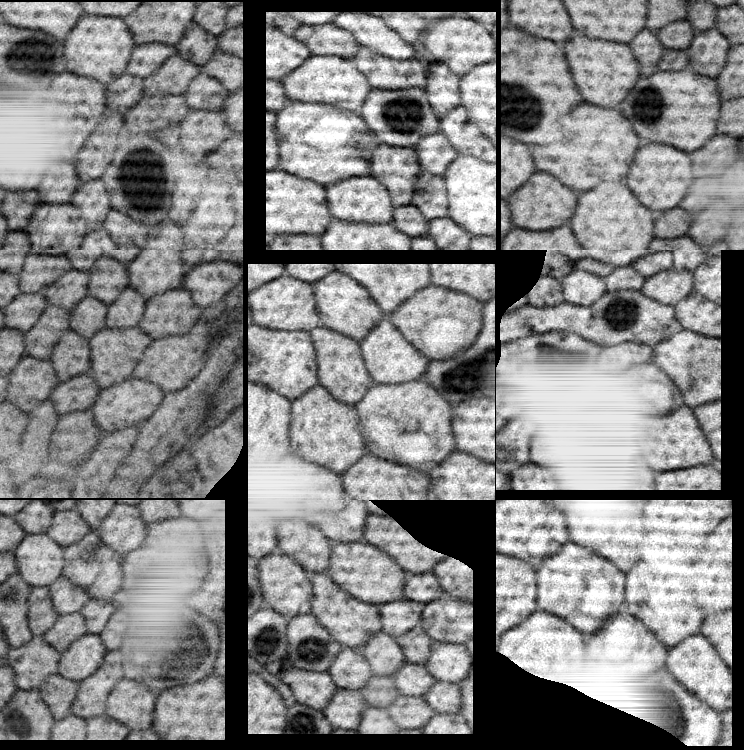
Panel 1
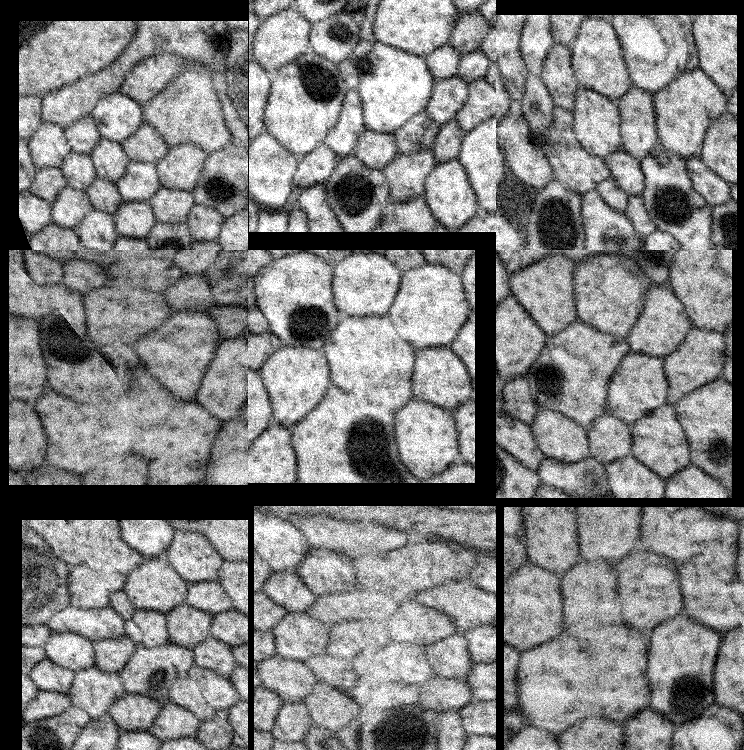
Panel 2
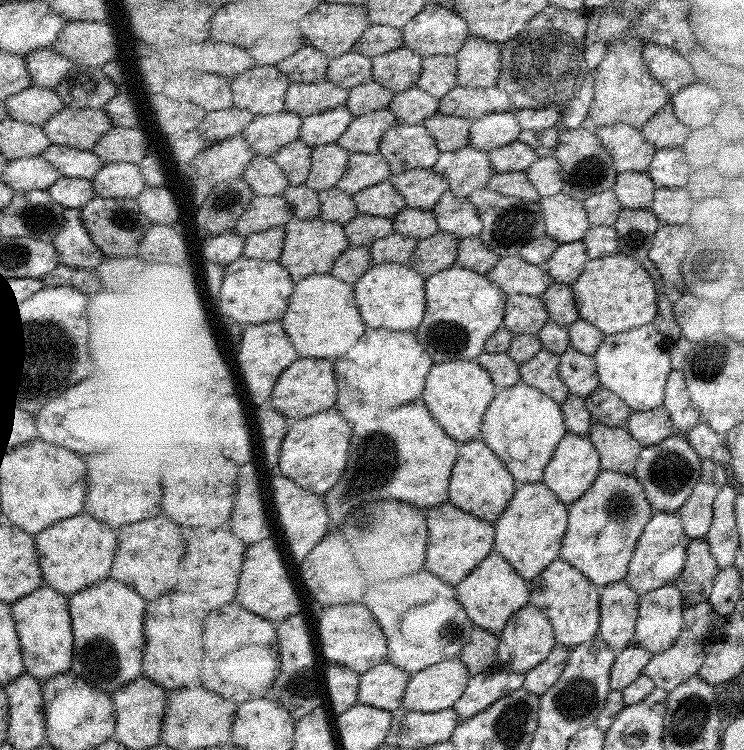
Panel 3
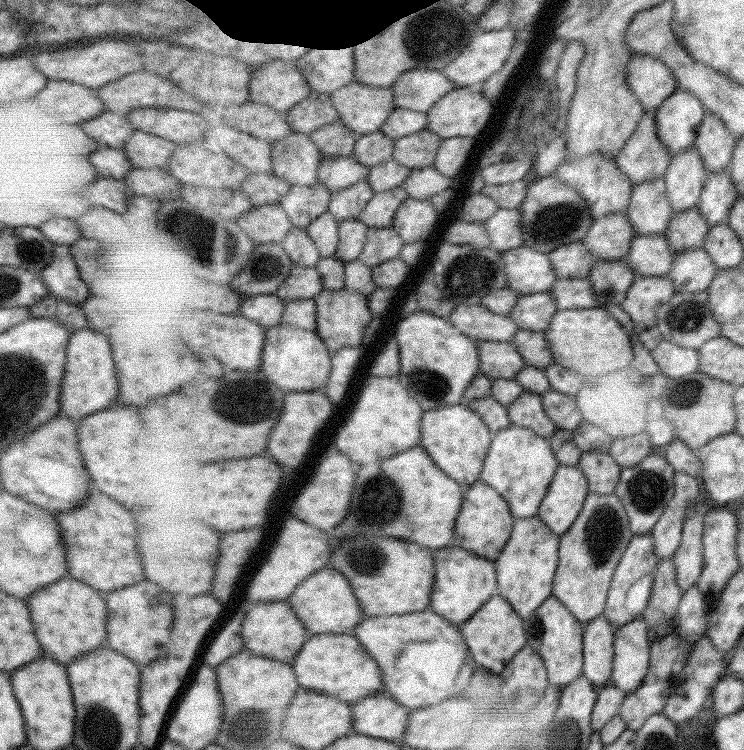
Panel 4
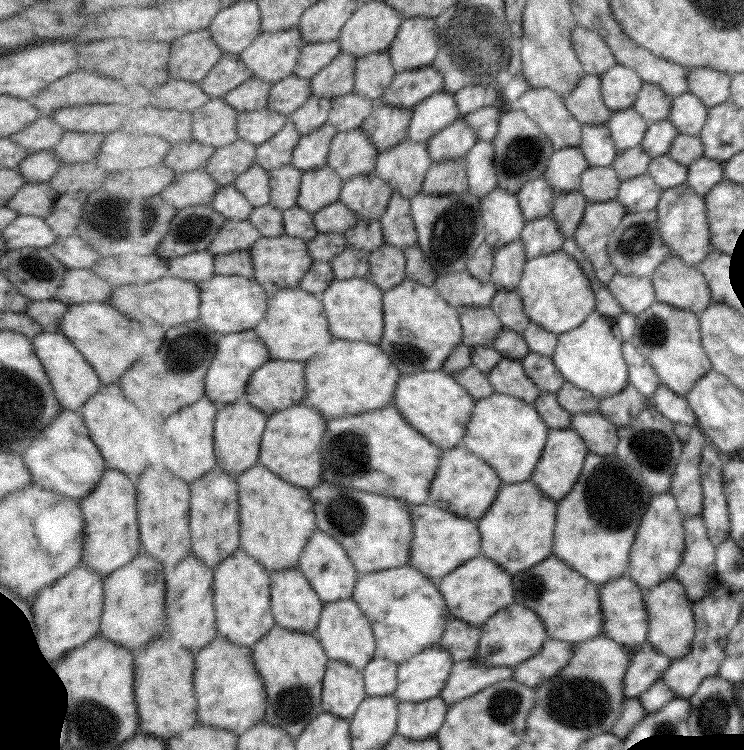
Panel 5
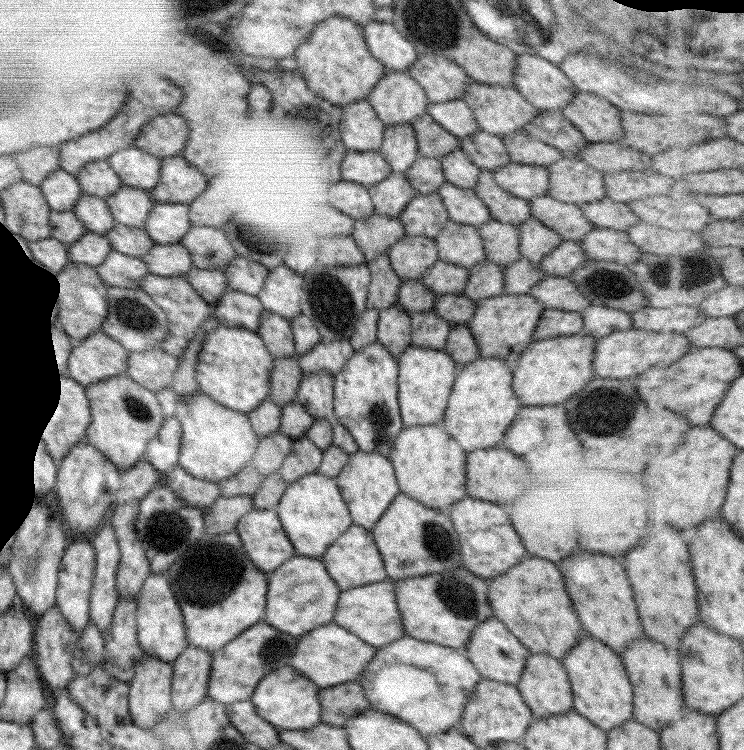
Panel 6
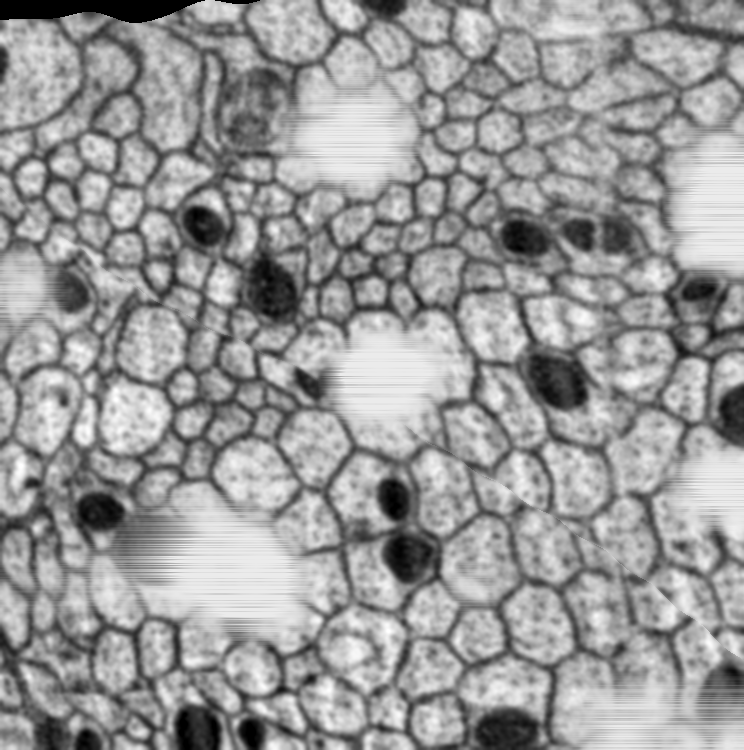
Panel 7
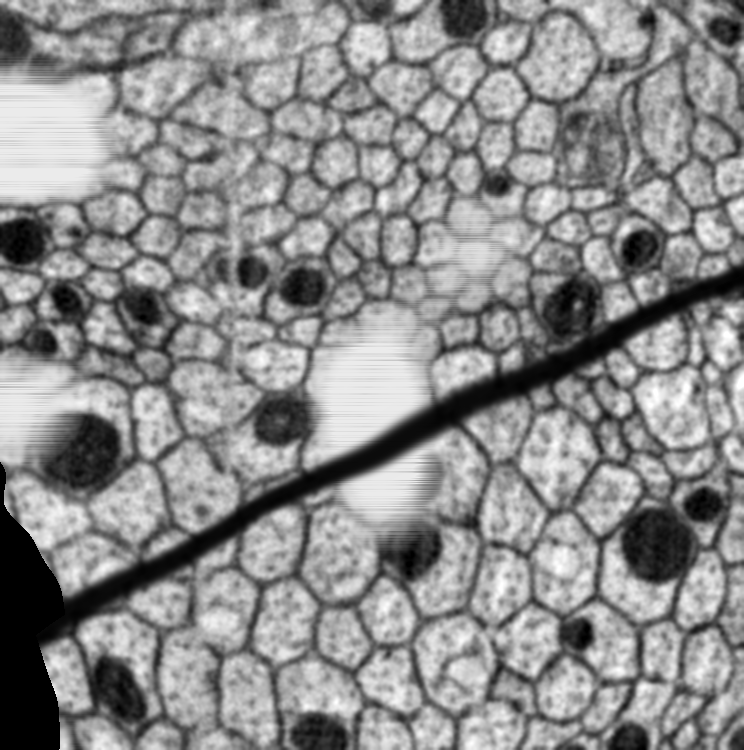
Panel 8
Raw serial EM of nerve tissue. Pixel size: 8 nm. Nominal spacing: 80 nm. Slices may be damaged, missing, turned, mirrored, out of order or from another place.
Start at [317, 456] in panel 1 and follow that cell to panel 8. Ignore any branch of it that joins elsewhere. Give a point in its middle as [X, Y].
[284, 630]

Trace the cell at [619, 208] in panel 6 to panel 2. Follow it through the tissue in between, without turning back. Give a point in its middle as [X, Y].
[336, 673]

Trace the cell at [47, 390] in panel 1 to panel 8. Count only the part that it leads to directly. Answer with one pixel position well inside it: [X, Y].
[338, 161]

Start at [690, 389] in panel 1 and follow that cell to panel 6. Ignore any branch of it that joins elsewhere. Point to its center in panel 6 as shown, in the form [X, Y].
[236, 667]

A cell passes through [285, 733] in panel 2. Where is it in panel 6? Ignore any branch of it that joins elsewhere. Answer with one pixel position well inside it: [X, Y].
[564, 259]

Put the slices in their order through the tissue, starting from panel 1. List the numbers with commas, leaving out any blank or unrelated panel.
1, 2, 3, 4, 5, 6, 7, 8

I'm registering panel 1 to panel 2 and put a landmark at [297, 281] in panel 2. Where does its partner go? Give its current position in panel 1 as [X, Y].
[695, 113]

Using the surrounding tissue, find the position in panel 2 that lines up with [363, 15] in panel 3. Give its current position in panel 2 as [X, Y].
[219, 570]

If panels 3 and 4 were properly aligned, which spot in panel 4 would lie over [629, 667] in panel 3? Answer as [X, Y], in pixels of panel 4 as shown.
[603, 707]

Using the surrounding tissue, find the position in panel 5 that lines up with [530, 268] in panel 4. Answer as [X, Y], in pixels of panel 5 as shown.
[500, 215]

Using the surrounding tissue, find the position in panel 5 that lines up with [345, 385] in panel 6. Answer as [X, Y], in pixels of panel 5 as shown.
[448, 312]

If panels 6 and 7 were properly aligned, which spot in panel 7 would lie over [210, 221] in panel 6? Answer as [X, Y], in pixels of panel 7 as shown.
[164, 209]

